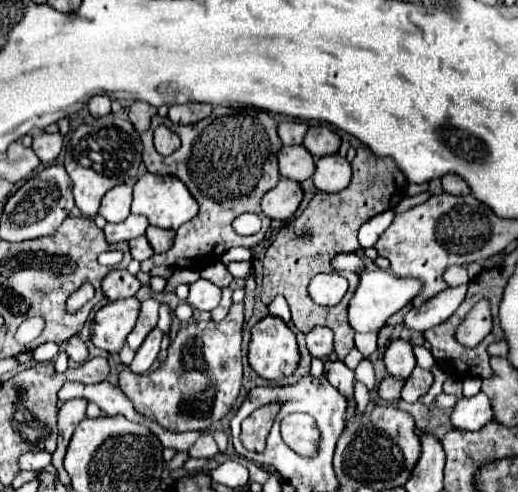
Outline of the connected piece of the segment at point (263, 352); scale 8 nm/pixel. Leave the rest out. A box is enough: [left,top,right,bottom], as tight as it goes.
[248,318,300,382]

